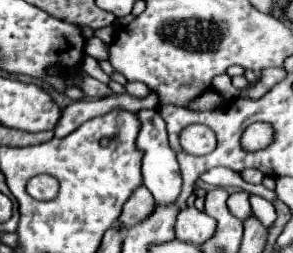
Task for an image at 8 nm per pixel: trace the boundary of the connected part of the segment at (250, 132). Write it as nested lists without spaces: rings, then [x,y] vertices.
[[[252,123],[252,127],[244,131],[240,143],[246,150],[260,150],[270,145],[272,139],[274,129],[268,123]]]

